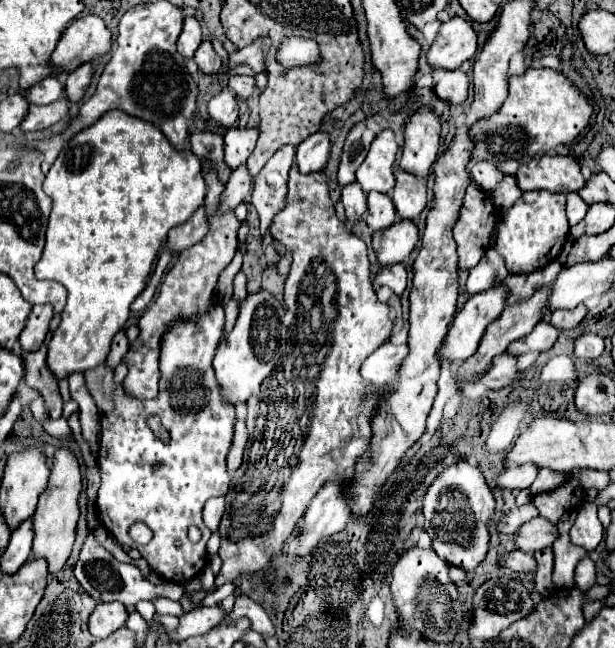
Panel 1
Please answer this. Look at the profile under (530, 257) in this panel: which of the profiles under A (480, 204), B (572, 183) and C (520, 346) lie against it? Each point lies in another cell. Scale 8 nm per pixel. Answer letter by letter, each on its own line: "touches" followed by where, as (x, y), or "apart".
A: touches (492, 233)
B: touches (546, 189)
C: apart

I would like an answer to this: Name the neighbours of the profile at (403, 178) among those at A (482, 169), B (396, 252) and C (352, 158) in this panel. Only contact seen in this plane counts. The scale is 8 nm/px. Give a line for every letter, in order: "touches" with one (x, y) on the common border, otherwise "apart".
A: apart
B: touches (407, 219)
C: apart

